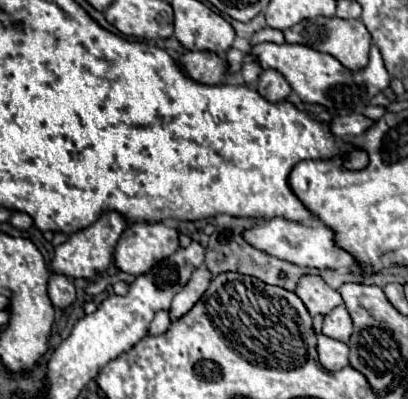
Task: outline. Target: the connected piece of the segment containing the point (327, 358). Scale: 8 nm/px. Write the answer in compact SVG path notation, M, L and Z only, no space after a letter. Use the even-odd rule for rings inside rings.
M318 335L318 357L324 369L338 371L348 365L348 345L336 339L330 339L326 335Z

